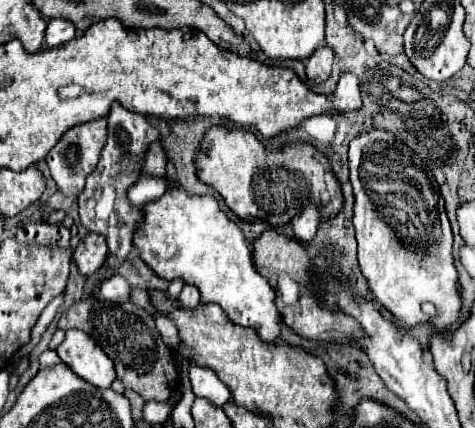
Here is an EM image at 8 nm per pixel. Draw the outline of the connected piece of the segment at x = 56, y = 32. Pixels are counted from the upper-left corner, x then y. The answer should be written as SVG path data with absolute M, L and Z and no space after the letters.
M52 19L48 21L48 27L46 27L46 35L44 35L44 47L48 49L54 49L54 47L60 47L68 41L72 41L76 37L76 29L70 21L66 19Z

